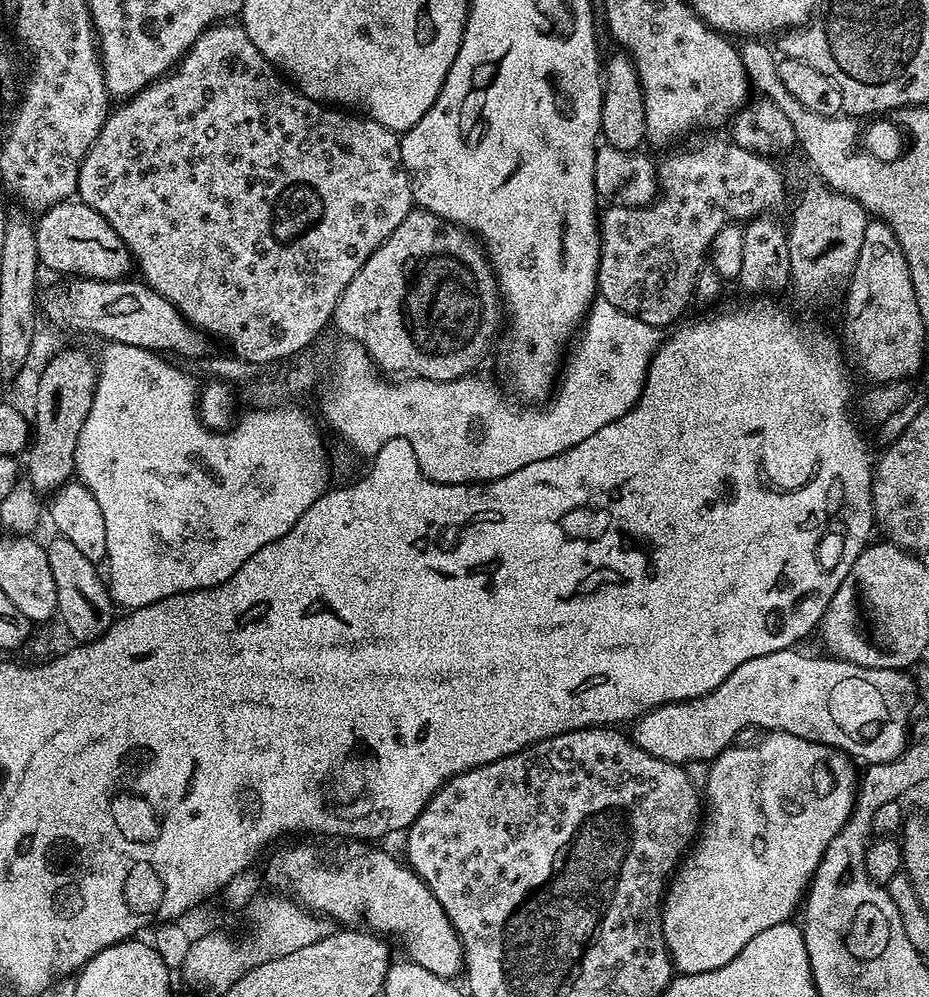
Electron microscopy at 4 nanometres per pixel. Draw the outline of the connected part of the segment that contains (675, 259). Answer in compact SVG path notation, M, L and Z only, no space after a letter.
M710 134L712 136L708 138L704 138L701 140L700 145L697 146L697 148L684 148L681 150L681 152L672 152L669 154L668 157L665 158L664 161L659 161L659 163L656 164L656 179L658 181L658 188L659 188L659 195L657 195L656 199L652 201L652 203L647 204L646 206L642 206L641 208L622 208L619 206L608 206L605 207L605 212L603 209L602 215L599 217L600 221L600 261L598 262L598 270L596 271L596 287L598 289L599 295L605 300L606 302L610 302L610 306L618 306L618 310L622 310L626 314L630 314L634 318L638 318L642 322L646 322L650 326L654 326L658 330L664 330L664 327L667 326L667 324L675 325L677 321L681 319L679 318L680 315L683 314L684 311L688 308L688 303L693 303L694 300L694 293L696 291L696 280L697 275L701 271L701 269L704 267L706 262L707 254L709 253L709 250L711 249L712 242L714 238L717 236L718 230L722 230L727 223L743 223L747 222L751 219L755 219L758 216L763 215L766 211L769 211L770 207L773 205L780 205L786 198L786 186L784 184L784 178L780 174L779 170L773 165L775 164L771 159L768 159L767 157L760 156L756 152L748 151L745 147L740 147L736 143L732 142L731 139L728 139L727 137L720 137L716 135L720 134Z

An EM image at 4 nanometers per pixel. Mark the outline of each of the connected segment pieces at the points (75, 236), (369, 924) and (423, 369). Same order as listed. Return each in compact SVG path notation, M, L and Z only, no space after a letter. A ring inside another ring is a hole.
M79 198L63 200L39 213L35 221L37 258L52 272L65 272L68 278L86 280L122 280L133 271L130 250L118 238L118 230Z
M344 842L340 849L332 856L327 864L320 857L320 852L312 844L292 844L289 848L277 847L268 865L264 868L264 880L271 891L291 898L301 908L325 917L340 926L356 926L359 920L364 920L363 927L372 934L381 937L393 936L400 940L409 961L422 970L430 970L430 974L445 978L456 978L461 975L464 966L464 950L457 938L454 926L442 910L438 898L418 878L407 863L395 860L388 852L383 852L380 846L373 846L368 842Z
M416 206L410 214L406 214L406 218L402 218L398 230L394 230L394 234L390 234L390 238L386 238L386 242L382 242L382 246L378 246L378 250L374 250L374 254L370 254L366 262L362 262L362 270L358 270L358 274L350 278L350 286L342 290L342 298L338 298L336 303L331 327L337 328L341 332L339 334L341 337L354 340L366 349L372 363L381 373L391 374L393 377L400 376L396 378L415 378L429 382L459 382L463 376L475 373L479 369L476 367L483 362L484 355L491 348L493 351L494 341L502 332L502 297L496 286L496 274L492 271L485 249L481 247L476 237L458 225L442 219L438 214L430 214L425 208Z

